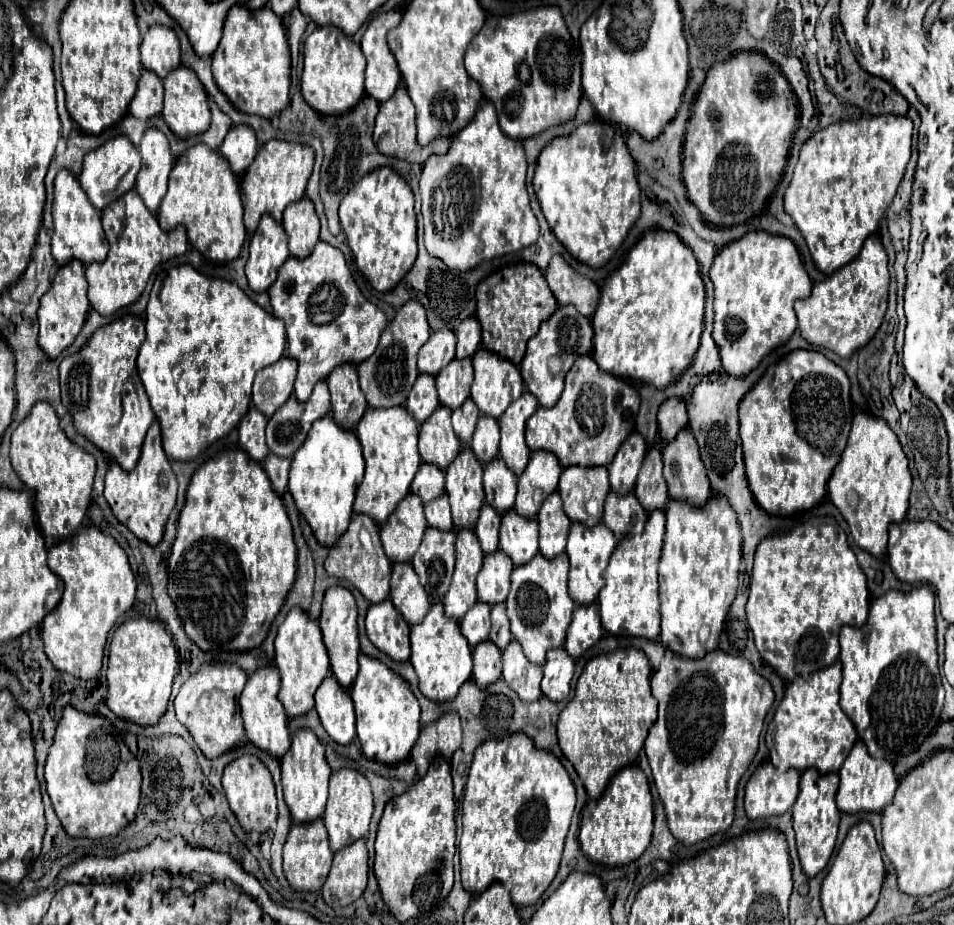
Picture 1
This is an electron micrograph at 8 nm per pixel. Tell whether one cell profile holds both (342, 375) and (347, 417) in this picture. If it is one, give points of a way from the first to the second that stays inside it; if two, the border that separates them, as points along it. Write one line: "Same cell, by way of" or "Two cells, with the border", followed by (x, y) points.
Same cell, by way of (351, 394), (359, 401)

